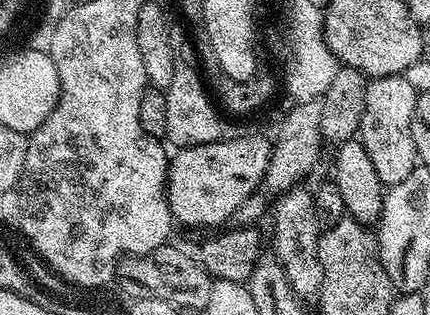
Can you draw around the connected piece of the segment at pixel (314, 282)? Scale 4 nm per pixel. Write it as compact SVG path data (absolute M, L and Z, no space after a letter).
M305 185L293 187L280 196L274 204L273 233L275 248L273 253L282 264L290 287L301 299L314 298L320 294L323 271L318 261L318 241L321 226L315 213L313 191Z

